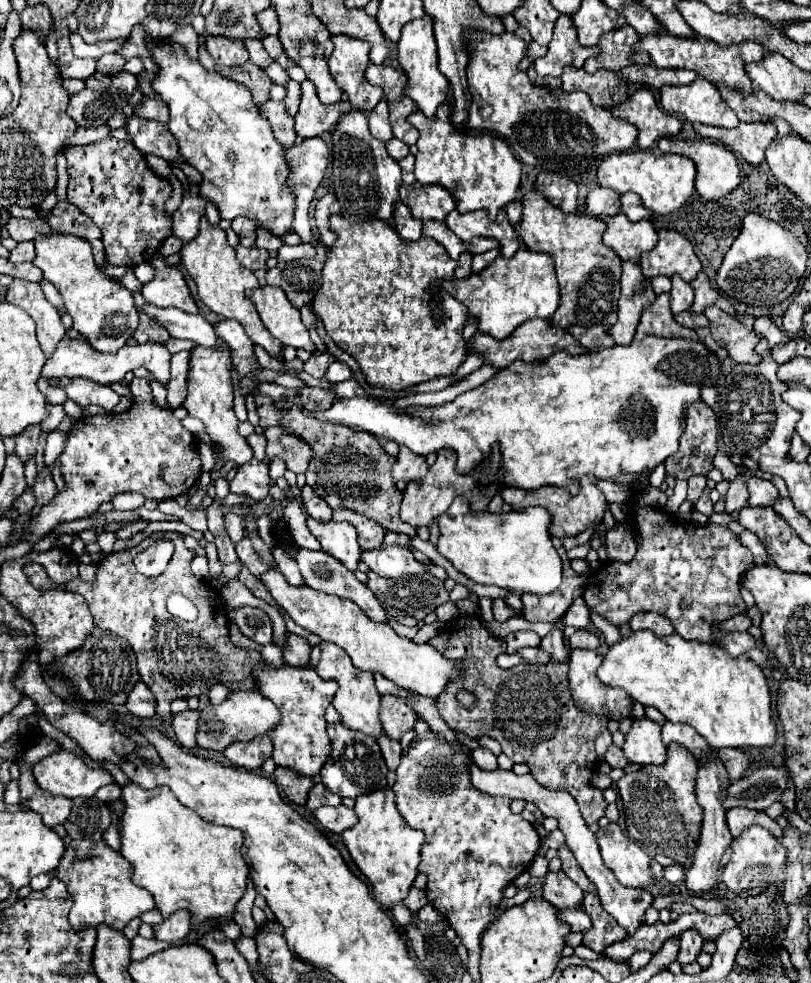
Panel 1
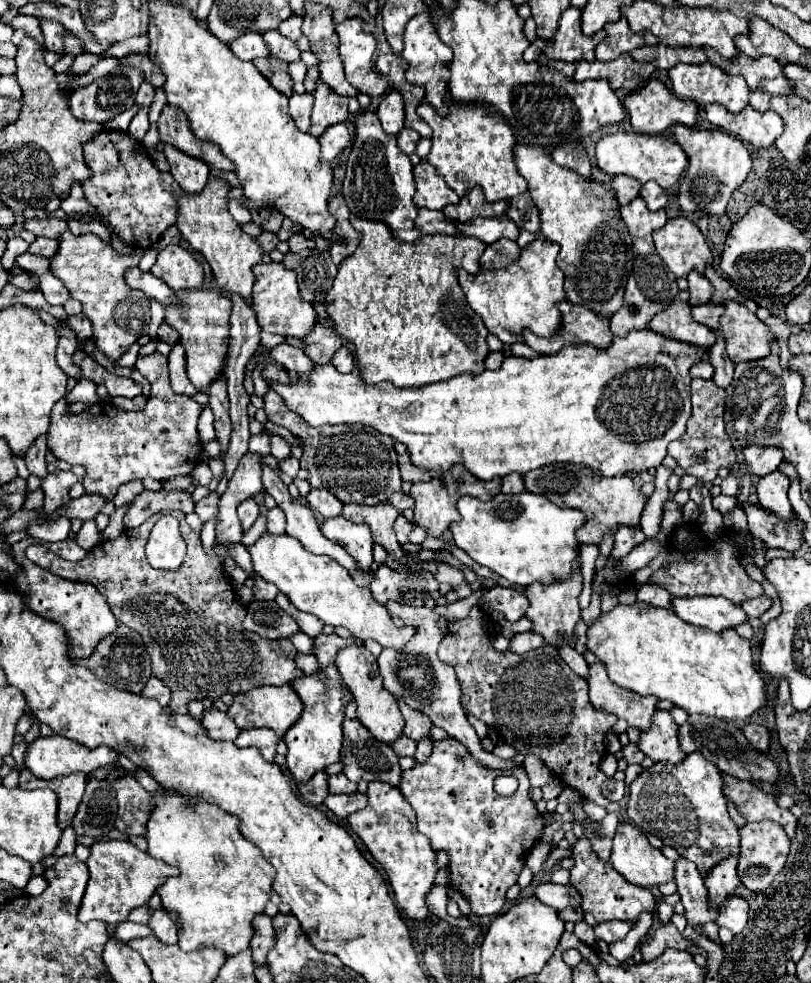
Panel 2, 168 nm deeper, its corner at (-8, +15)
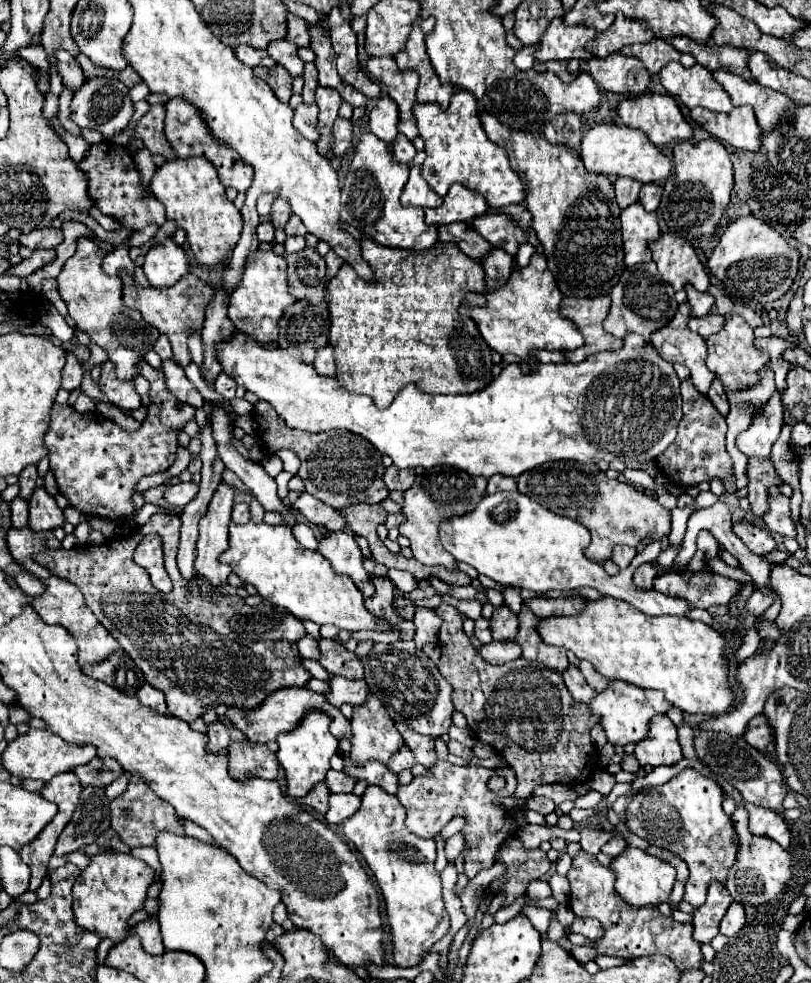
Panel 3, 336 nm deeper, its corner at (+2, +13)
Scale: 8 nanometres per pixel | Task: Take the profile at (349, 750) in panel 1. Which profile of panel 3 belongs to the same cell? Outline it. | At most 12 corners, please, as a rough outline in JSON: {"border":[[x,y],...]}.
{"border":[[349,757],[345,773],[397,793],[397,775],[383,763],[355,765]]}

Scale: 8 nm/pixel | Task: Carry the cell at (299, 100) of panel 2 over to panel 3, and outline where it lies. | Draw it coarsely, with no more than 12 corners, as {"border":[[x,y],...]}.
{"border":[[301,103],[293,127],[309,141],[319,139],[317,105]]}

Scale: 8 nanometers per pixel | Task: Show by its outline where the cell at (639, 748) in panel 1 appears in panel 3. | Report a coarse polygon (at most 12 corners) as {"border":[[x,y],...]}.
{"border":[[667,715],[635,745],[639,765],[675,765],[683,753]]}

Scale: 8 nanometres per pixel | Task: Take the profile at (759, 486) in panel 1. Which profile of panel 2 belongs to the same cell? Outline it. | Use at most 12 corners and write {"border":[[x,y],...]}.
{"border":[[773,471],[759,479],[759,505],[781,521],[793,519],[789,477]]}

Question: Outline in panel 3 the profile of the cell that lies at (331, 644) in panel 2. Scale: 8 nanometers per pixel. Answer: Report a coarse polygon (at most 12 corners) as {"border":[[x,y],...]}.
{"border":[[319,639],[319,663],[331,675],[363,679],[361,659],[335,639]]}

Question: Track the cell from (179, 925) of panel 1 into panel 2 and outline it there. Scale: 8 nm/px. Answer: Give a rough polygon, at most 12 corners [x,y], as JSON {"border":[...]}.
{"border":[[157,909],[149,927],[163,945],[177,943],[177,925]]}

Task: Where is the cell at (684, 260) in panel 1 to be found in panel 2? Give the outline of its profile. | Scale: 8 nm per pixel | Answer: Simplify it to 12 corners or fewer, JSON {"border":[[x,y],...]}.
{"border":[[669,219],[653,233],[657,255],[677,277],[713,263],[699,227]]}

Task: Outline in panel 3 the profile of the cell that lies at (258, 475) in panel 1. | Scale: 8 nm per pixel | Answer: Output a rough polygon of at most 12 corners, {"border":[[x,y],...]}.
{"border":[[221,481],[199,523],[195,573],[227,581],[233,485]]}

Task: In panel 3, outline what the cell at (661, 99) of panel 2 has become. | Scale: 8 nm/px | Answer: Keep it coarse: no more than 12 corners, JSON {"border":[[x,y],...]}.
{"border":[[671,95],[619,103],[623,125],[667,145],[693,135]]}

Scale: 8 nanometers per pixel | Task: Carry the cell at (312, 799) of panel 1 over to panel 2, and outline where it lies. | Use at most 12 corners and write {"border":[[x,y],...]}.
{"border":[[343,773],[329,775],[329,793],[355,793]]}

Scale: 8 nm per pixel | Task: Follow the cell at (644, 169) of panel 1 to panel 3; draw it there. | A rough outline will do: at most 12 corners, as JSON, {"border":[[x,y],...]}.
{"border":[[595,125],[581,139],[587,171],[663,183],[673,161],[645,133]]}

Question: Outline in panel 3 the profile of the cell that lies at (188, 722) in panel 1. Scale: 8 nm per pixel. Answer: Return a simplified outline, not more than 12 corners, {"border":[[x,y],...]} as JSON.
{"border":[[219,719],[207,725],[209,751],[227,749],[245,735]]}

